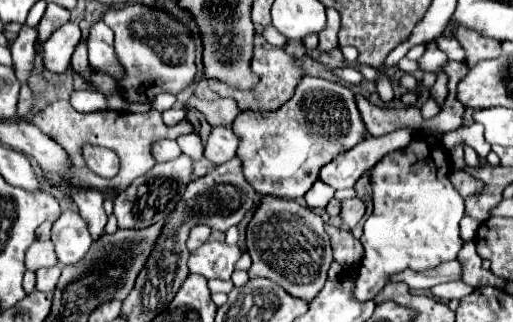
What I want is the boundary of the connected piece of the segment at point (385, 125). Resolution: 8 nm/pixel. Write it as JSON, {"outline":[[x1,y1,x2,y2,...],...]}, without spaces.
{"outline":[[355,94,355,98,357,98,359,112,363,116,363,122,365,122,367,130,371,132,371,136,381,136,381,134,393,132,397,128,407,128,407,122,415,122,415,116,421,114,417,106,409,106,409,108,379,108,379,106,373,106,361,94]]}

